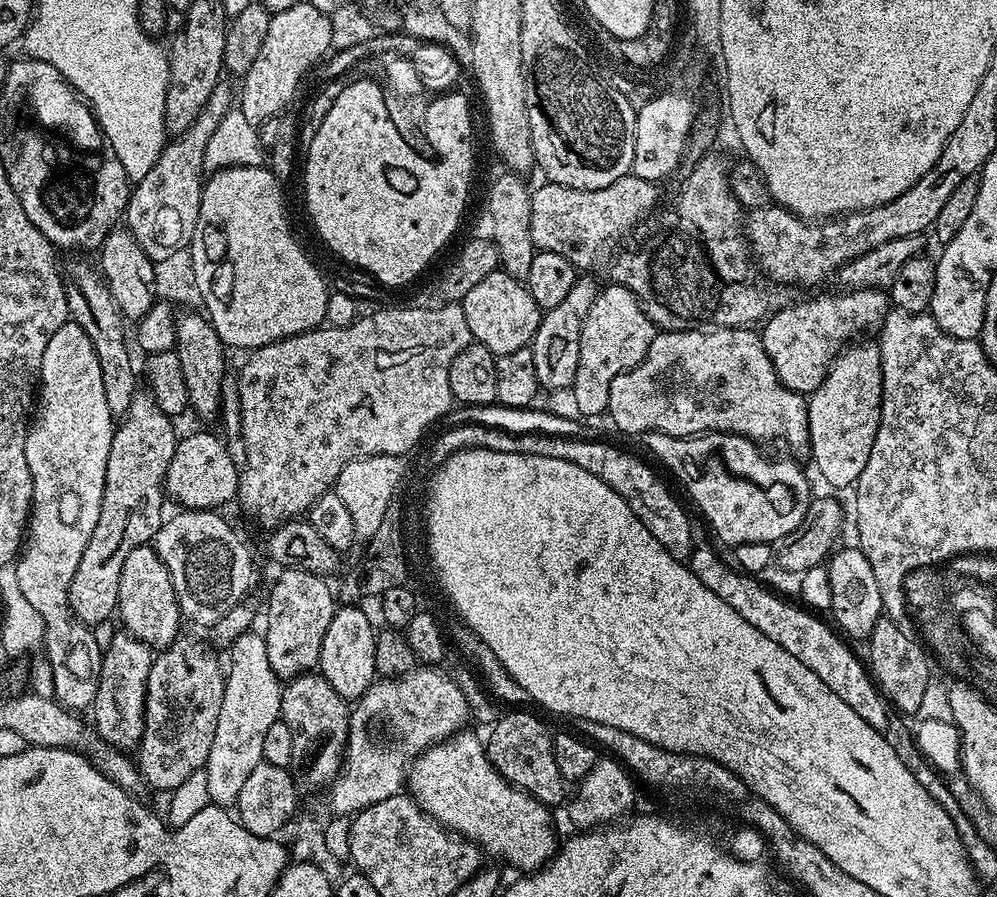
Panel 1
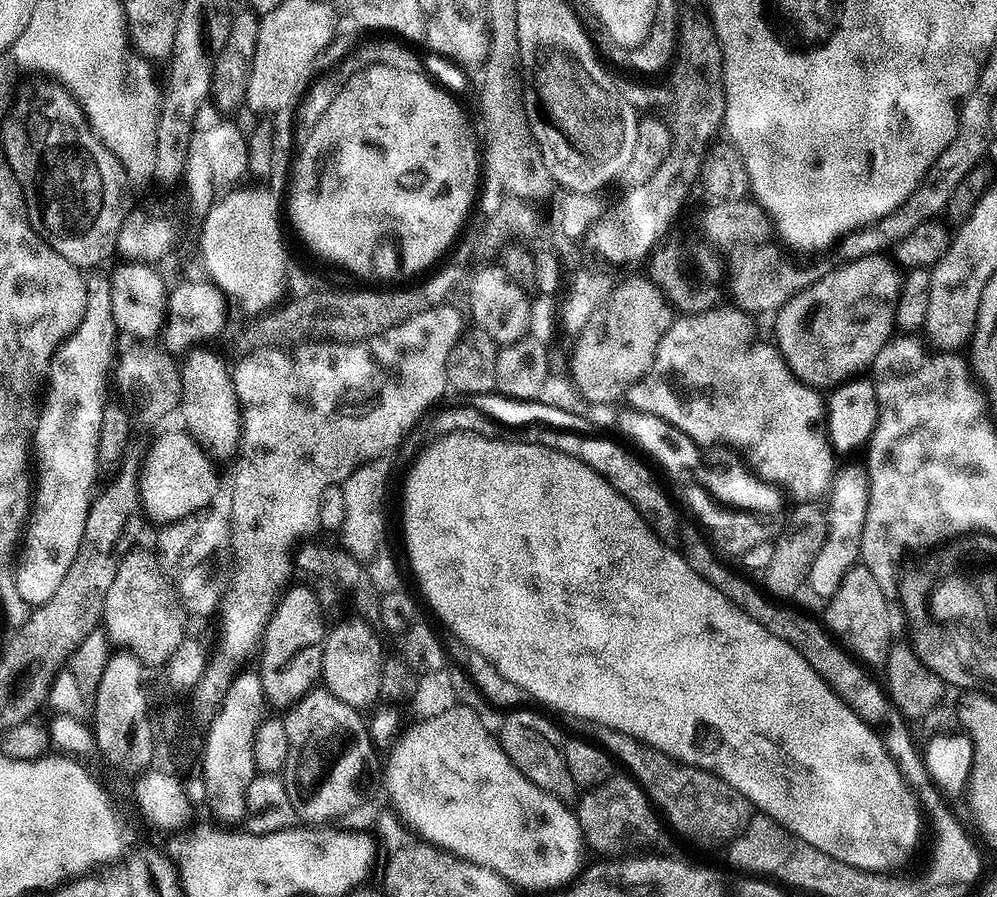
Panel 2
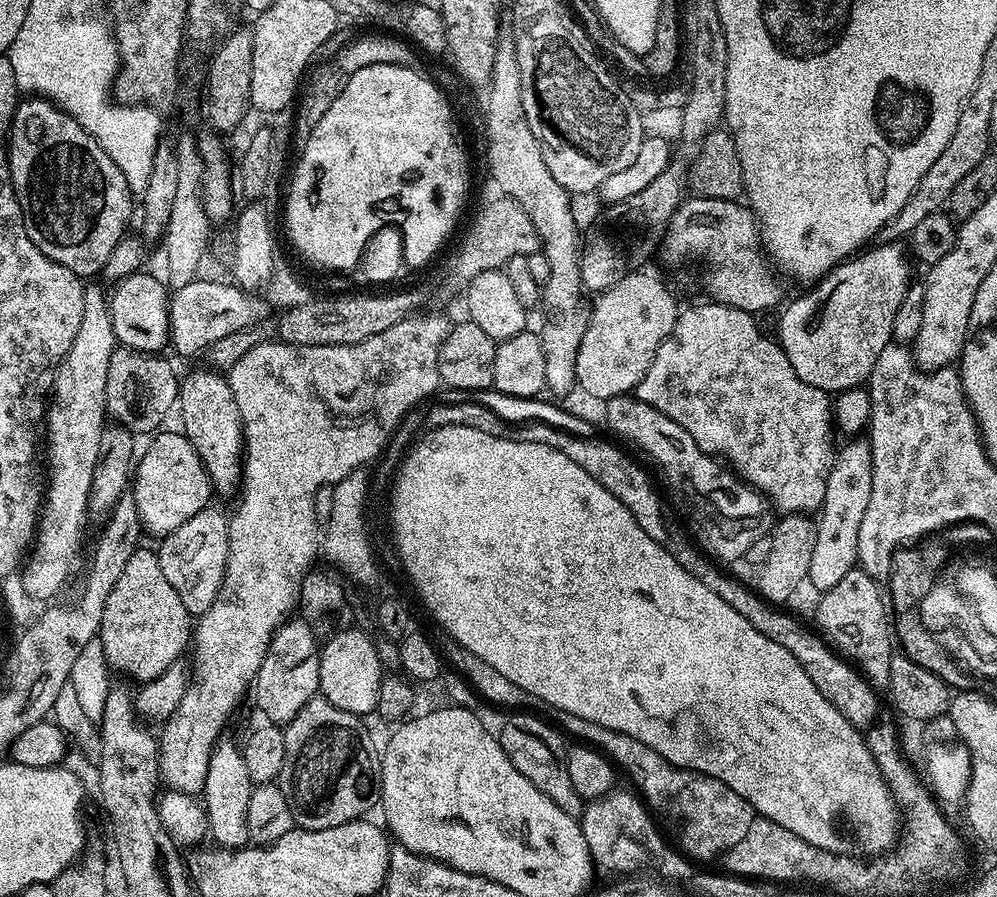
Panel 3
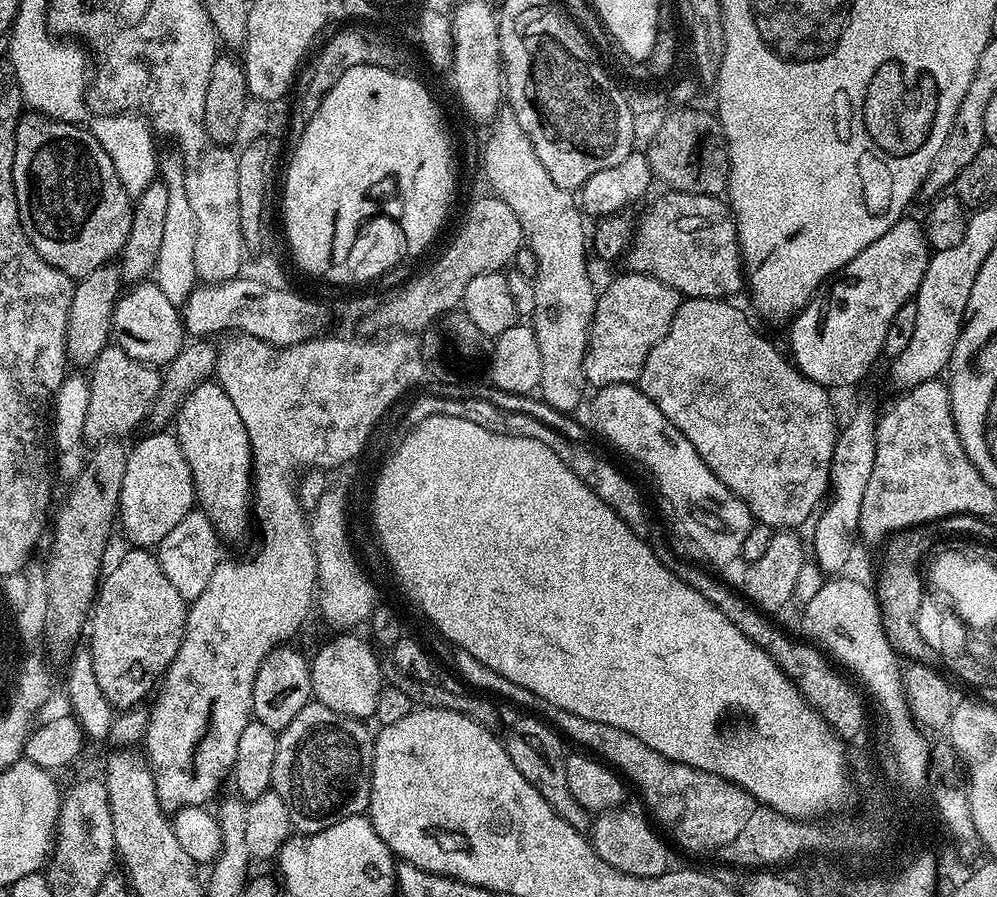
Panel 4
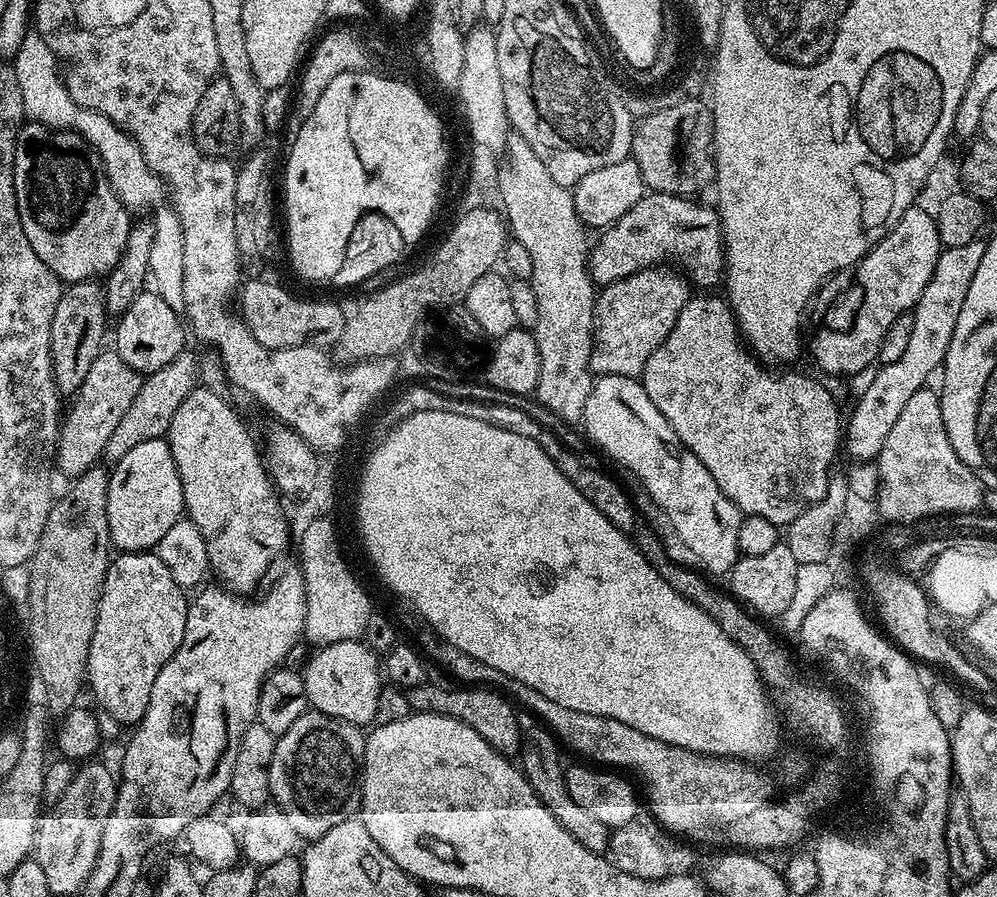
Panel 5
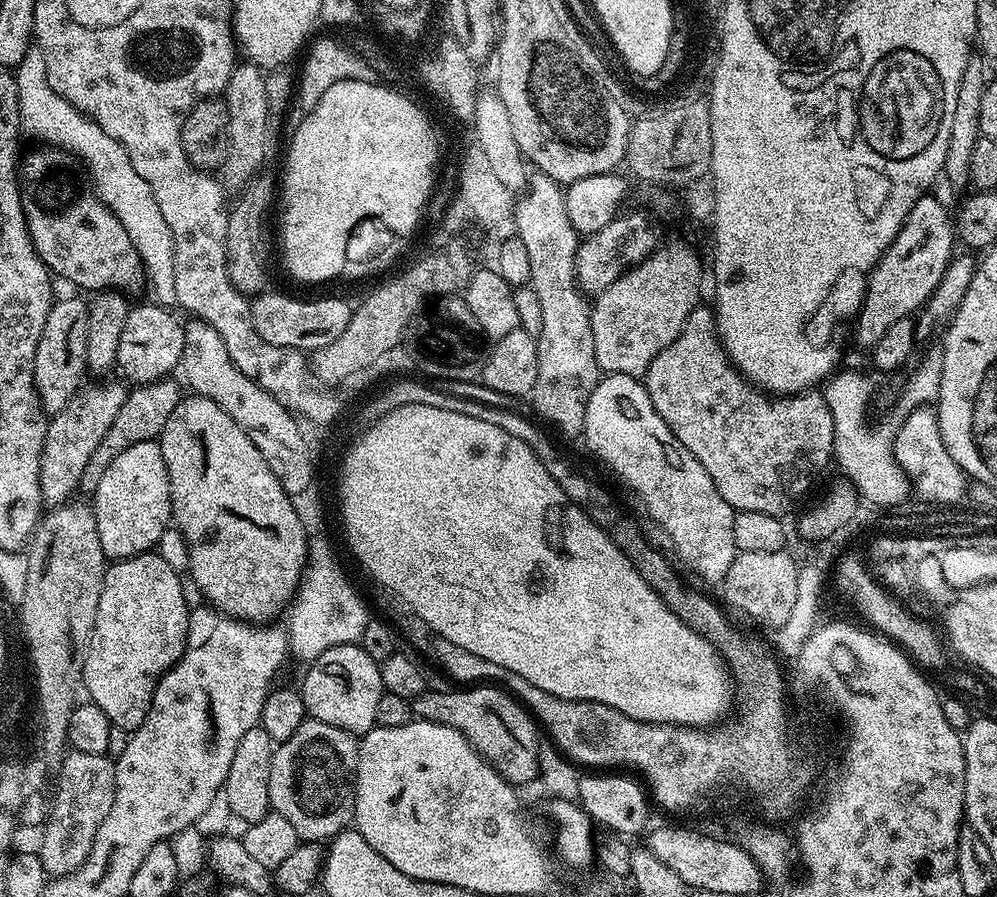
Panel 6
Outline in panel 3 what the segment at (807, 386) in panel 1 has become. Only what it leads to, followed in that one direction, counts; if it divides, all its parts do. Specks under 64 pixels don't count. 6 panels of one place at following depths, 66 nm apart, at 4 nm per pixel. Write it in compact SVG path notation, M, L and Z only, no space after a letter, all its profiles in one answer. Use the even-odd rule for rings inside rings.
M880 242L877 245L877 248L872 248L869 252L861 251L837 264L819 283L809 287L812 288L809 292L802 293L797 300L789 299L783 305L785 308L780 316L780 336L778 335L780 348L786 358L790 358L794 374L798 374L802 382L810 382L810 386L823 392L839 394L847 388L861 387L874 370L878 354L882 354L882 350L893 343L894 314L898 314L898 306L902 306L902 298L910 287L909 257L903 247L899 248L899 243Z

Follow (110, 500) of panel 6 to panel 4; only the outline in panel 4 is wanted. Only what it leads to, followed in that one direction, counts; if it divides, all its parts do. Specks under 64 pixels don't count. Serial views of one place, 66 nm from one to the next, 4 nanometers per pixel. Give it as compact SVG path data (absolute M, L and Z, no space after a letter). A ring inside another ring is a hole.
M171 431L156 432L153 436L138 441L136 445L131 445L126 458L126 472L122 474L118 509L118 524L119 527L124 527L124 536L129 540L129 545L145 550L160 545L162 538L166 538L166 534L170 534L170 530L174 530L174 526L178 526L178 522L182 522L182 518L193 511L196 503L194 478L190 474L180 443Z

